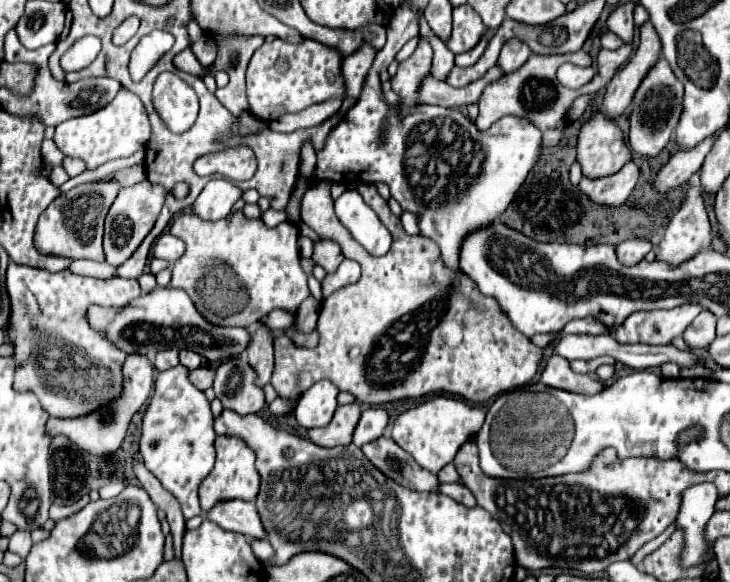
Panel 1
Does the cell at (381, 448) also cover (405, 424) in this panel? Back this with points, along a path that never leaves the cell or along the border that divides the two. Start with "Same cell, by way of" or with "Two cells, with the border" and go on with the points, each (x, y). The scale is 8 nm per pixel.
Two cells, with the border (388, 434), (401, 449), (412, 455), (413, 459), (423, 469), (437, 474)

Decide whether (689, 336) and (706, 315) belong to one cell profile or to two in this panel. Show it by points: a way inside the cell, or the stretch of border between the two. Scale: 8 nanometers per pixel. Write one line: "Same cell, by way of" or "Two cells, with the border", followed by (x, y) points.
Same cell, by way of (705, 332)

